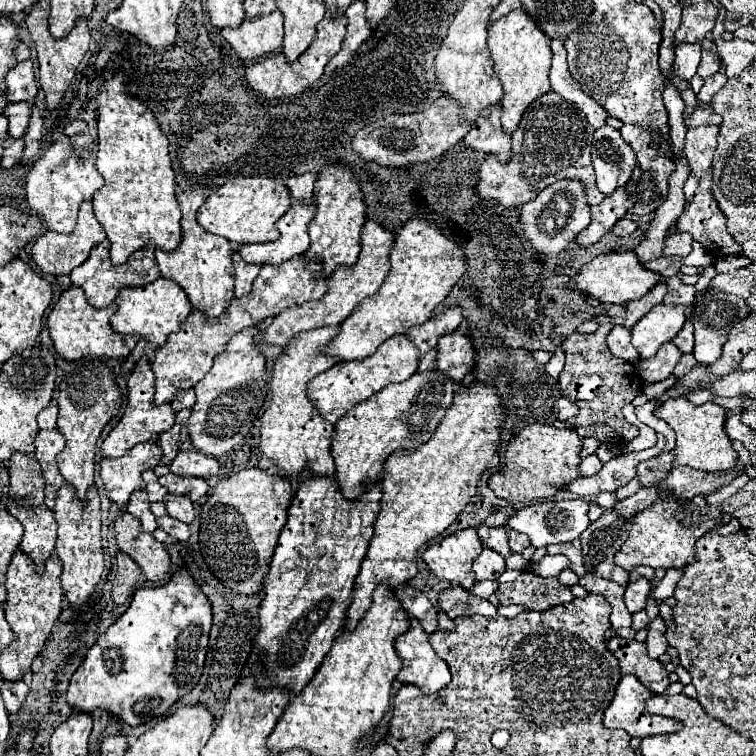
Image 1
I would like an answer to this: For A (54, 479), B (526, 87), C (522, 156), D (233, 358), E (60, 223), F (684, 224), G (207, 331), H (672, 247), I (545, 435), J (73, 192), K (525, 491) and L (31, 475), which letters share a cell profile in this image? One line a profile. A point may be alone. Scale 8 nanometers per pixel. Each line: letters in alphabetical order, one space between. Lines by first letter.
A
B
C
D
E J
F
G
H
I K
L

